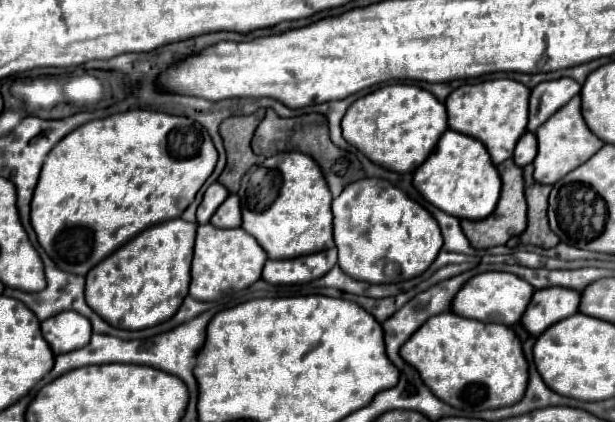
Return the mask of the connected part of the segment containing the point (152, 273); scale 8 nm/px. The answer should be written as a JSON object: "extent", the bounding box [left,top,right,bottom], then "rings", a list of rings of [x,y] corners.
{"extent":[85,218,197,330],"rings":[[[183,218],[143,230],[105,258],[105,262],[89,270],[85,286],[87,304],[105,318],[105,322],[123,330],[143,330],[167,322],[187,296],[195,234],[197,224],[185,222]]]}

